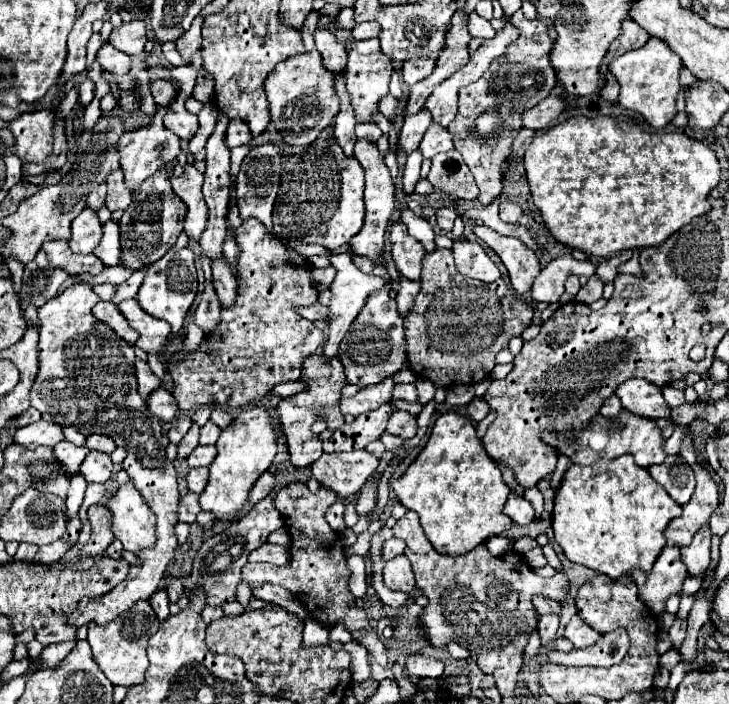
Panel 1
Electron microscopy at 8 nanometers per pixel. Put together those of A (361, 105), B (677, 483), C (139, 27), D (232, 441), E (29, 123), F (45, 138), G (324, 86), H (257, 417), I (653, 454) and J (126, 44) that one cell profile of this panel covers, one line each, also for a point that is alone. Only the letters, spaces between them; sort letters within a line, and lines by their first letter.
A
B
C J
D H
E F
G
I

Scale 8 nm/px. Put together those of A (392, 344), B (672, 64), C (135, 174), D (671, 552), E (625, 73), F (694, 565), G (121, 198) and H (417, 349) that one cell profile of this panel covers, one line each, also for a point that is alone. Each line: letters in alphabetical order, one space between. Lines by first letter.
A
B E
C
D
F
G
H

